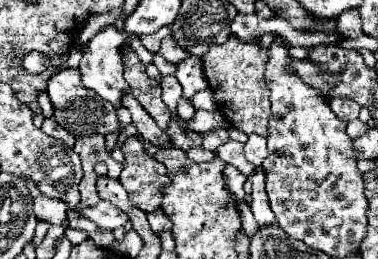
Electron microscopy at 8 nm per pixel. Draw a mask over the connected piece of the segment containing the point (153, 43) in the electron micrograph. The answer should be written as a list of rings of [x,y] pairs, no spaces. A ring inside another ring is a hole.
[[[162,27],[162,29],[160,29],[160,31],[156,31],[152,37],[142,39],[142,43],[144,43],[144,47],[146,47],[148,51],[158,53],[158,51],[160,51],[160,43],[162,43],[162,39],[164,39],[166,35],[170,35],[170,29],[168,29],[168,27]]]

